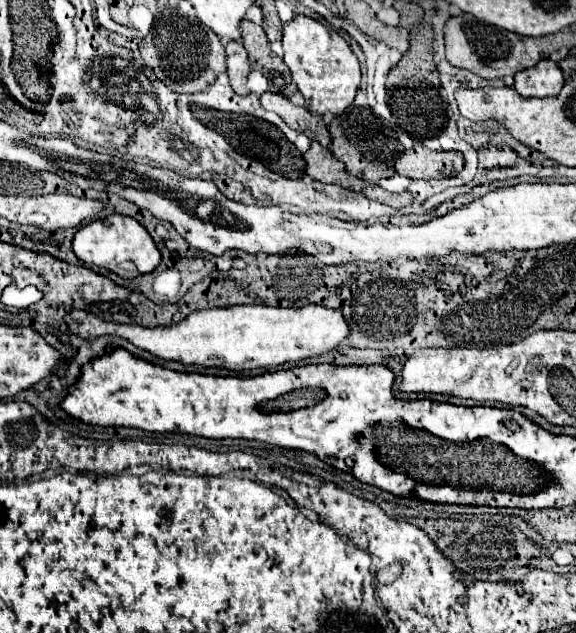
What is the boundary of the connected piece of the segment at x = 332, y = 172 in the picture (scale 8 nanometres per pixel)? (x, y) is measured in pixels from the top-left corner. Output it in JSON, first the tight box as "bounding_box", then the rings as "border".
{"bounding_box":[303,141,361,189],"border":[[[313,141],[311,149],[303,155],[307,167],[305,173],[321,183],[335,183],[345,189],[359,189],[361,181],[347,173],[345,165],[337,161],[325,147],[321,147],[317,141]]]}

